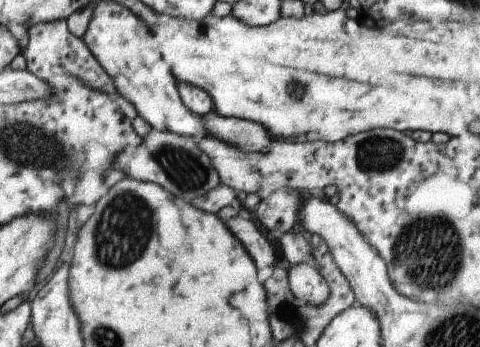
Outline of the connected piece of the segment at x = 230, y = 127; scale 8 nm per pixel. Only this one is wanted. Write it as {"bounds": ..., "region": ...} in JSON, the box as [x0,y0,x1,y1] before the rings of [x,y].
{"bounds":[201,112,271,153],"region":[[[217,112],[201,117],[208,126],[210,136],[226,142],[246,153],[265,153],[271,146],[269,130],[263,124],[241,120],[241,118],[225,118]]]}

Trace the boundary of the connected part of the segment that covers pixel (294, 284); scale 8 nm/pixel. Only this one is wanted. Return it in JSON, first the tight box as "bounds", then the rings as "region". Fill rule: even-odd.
{"bounds":[290,265,329,306],"region":[[[292,265],[290,285],[297,300],[311,306],[322,305],[329,296],[328,283],[311,265]]]}

